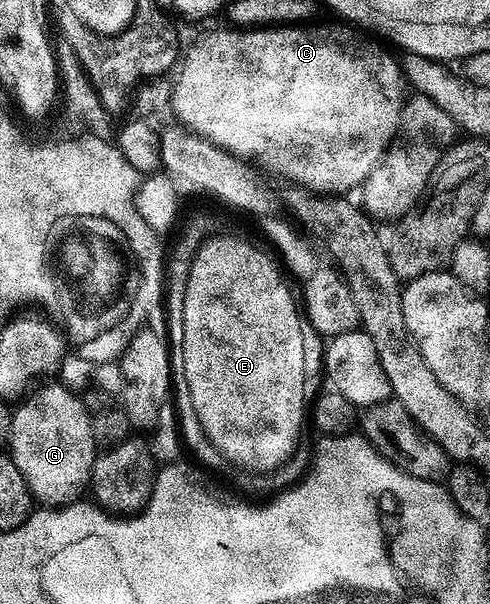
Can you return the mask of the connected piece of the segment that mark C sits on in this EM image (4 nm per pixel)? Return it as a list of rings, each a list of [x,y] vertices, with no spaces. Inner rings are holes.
[[[281,24],[267,28],[231,28],[220,30],[209,38],[204,38],[188,54],[184,67],[180,70],[180,79],[176,78],[173,88],[173,111],[179,125],[187,128],[199,138],[212,143],[227,154],[243,158],[255,164],[269,175],[277,174],[285,178],[288,184],[302,190],[311,190],[313,194],[325,196],[344,196],[355,188],[363,187],[385,150],[392,144],[396,131],[400,128],[400,117],[406,101],[406,83],[401,63],[396,62],[380,46],[351,34],[348,30],[339,30],[336,26],[312,26],[313,24]]]

